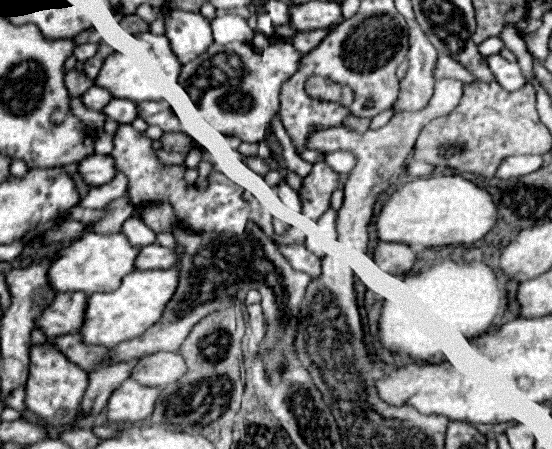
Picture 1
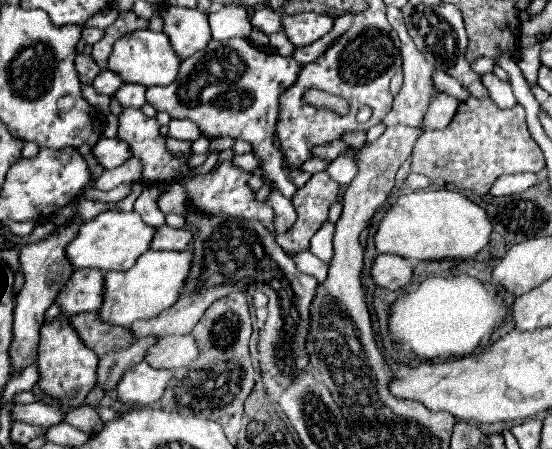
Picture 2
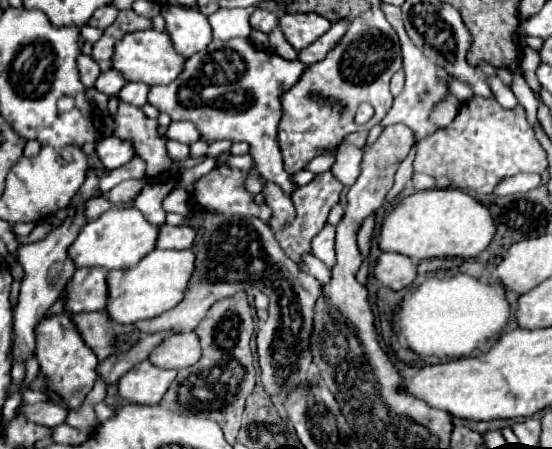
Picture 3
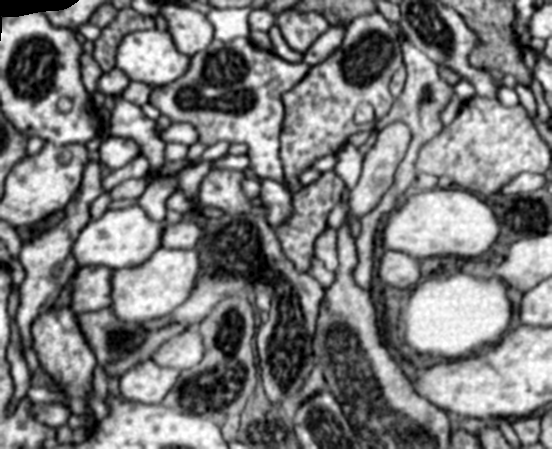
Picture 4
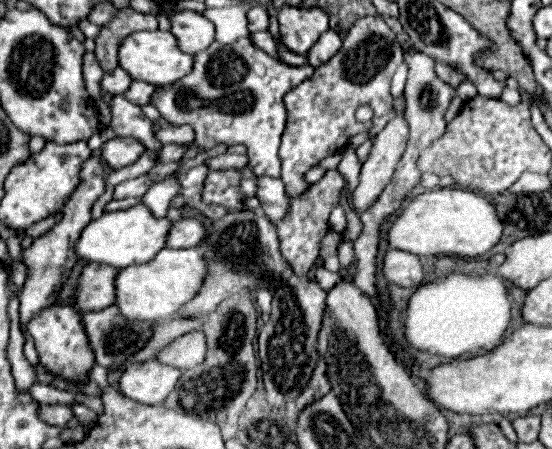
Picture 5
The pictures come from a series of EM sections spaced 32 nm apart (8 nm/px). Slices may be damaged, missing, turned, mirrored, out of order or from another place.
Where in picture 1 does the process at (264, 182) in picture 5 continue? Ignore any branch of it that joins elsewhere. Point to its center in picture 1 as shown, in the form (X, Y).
(291, 201)

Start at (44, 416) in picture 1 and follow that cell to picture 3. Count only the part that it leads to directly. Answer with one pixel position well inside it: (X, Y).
(71, 367)

